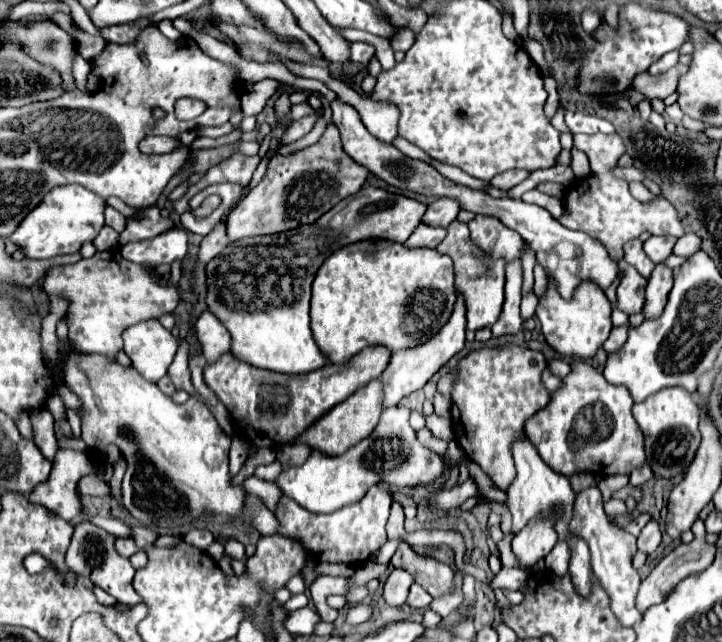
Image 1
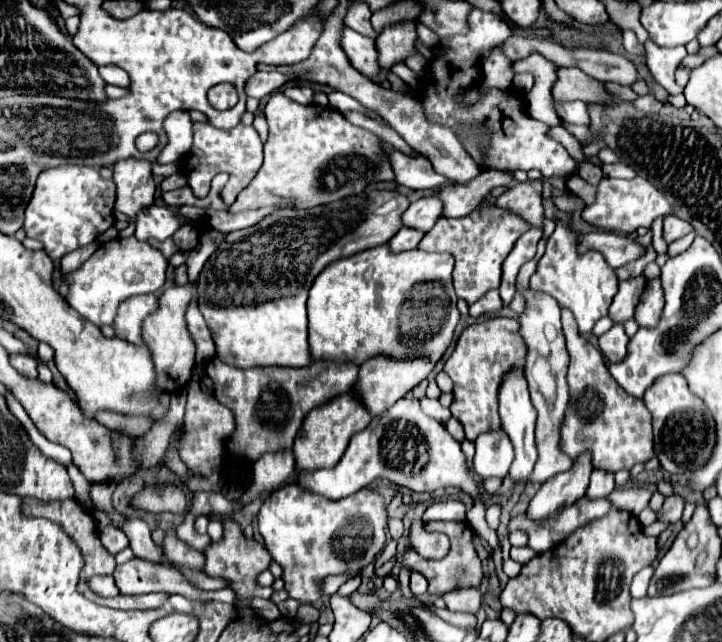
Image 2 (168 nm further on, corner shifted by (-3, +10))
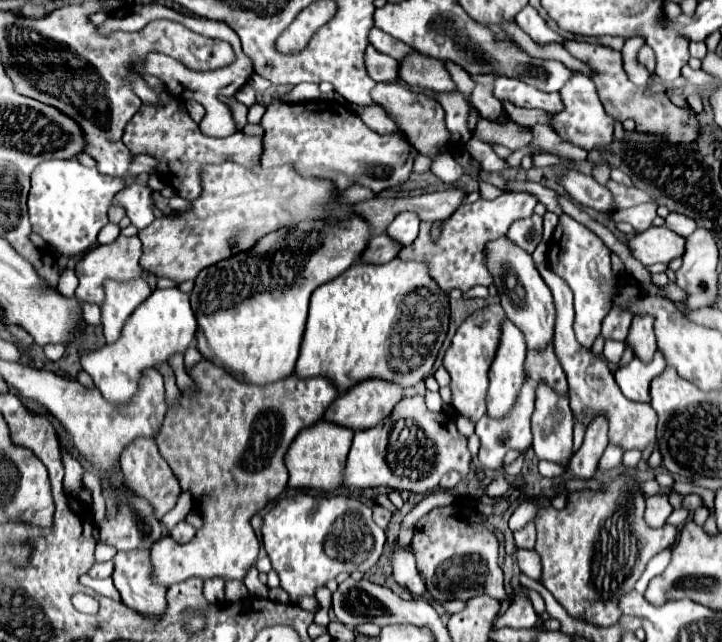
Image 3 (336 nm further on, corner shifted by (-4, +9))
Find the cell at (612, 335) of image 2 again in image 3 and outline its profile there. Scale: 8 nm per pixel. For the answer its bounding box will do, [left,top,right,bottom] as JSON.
[603,341,625,363]

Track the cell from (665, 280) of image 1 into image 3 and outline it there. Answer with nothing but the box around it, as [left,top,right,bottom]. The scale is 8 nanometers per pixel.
[629,315,657,361]

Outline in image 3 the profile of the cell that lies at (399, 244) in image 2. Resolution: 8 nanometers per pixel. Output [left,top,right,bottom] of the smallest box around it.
[363,233,403,263]

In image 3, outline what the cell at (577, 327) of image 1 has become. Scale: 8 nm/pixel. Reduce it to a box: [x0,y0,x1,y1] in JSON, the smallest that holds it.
[547,215,617,349]

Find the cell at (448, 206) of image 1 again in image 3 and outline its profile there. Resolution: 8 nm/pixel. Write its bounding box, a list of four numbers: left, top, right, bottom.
[387,211,419,245]

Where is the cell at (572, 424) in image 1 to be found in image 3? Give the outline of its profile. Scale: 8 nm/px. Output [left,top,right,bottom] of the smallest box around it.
[539,263,657,451]

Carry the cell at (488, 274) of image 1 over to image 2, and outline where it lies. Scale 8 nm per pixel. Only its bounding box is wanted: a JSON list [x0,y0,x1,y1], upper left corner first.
[418,202,530,304]

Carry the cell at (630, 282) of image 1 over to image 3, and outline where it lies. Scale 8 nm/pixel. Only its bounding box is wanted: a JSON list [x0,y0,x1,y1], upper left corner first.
[601,305,633,341]

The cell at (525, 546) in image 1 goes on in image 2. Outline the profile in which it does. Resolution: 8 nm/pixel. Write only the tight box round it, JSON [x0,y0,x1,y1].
[528,452,594,520]

